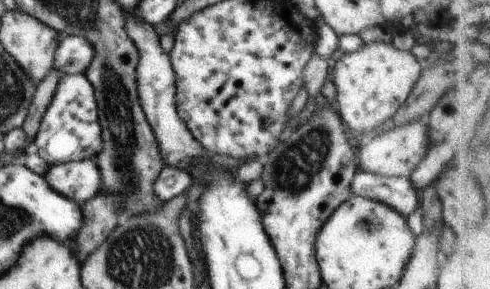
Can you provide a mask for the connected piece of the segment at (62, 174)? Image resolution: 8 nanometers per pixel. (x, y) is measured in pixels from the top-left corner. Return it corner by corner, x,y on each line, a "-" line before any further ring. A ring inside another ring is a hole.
95,159
49,165
43,177
52,190
81,204
94,198
103,186
102,173

